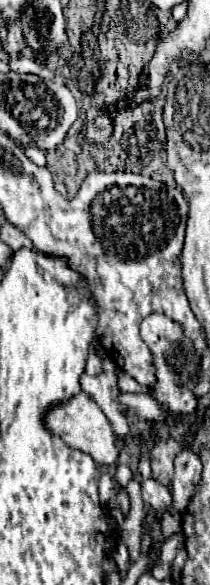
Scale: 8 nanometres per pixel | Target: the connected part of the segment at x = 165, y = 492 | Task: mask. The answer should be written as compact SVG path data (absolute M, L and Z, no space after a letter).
M146 480L142 484L142 498L144 498L144 504L152 506L154 510L164 510L164 512L172 512L172 516L182 516L184 512L176 512L172 508L172 494L170 494L170 488L160 484L158 480Z

